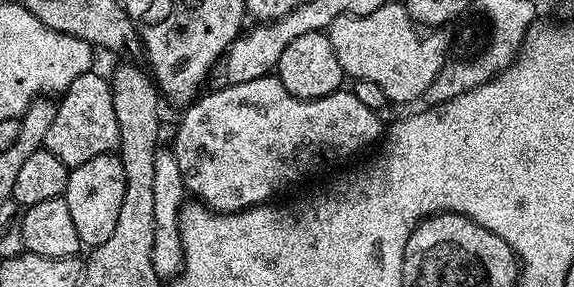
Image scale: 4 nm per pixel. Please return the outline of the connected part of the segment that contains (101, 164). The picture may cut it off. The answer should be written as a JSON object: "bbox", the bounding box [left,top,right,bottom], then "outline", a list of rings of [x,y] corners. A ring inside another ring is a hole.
{"bbox":[64,153,122,247],"outline":[[[114,153],[96,155],[96,159],[88,159],[88,163],[80,163],[70,169],[66,192],[64,194],[68,203],[68,212],[72,214],[72,223],[76,227],[76,235],[80,235],[83,246],[93,247],[109,239],[112,230],[116,228],[116,219],[120,215],[122,202],[122,158]]]}

